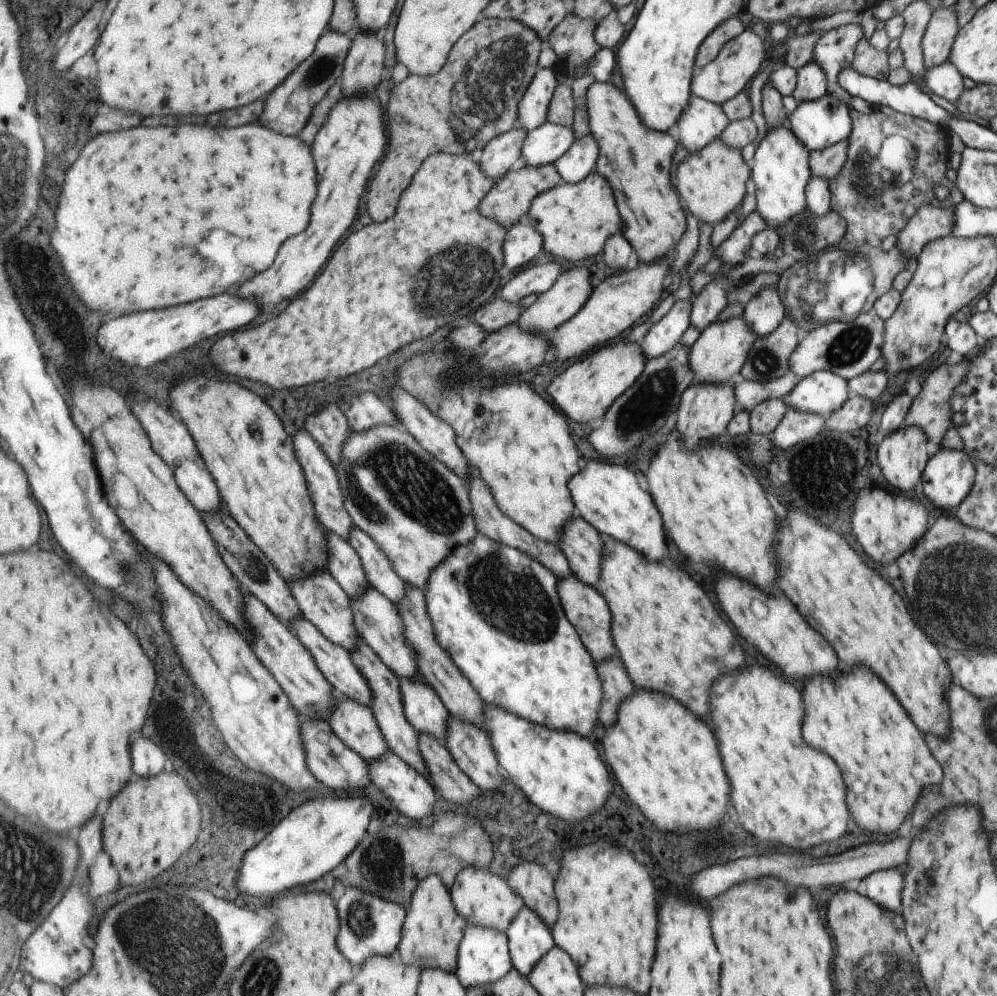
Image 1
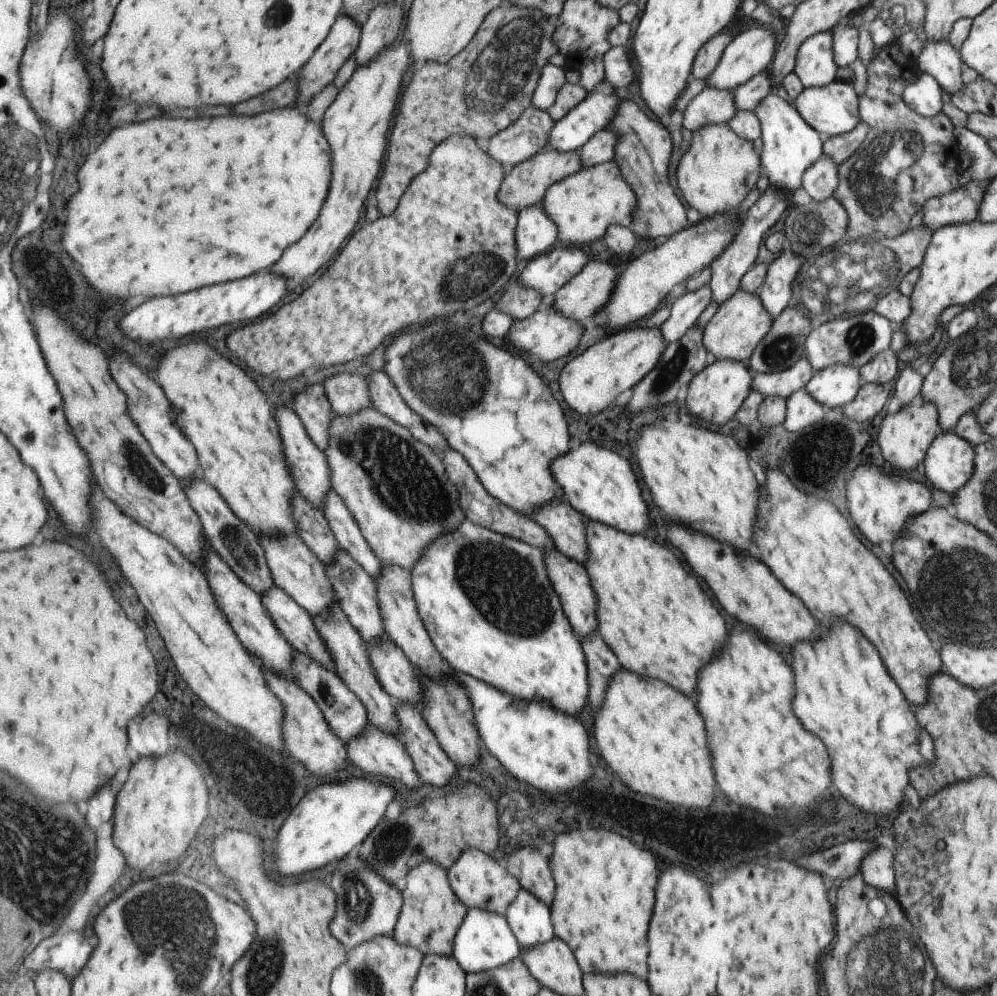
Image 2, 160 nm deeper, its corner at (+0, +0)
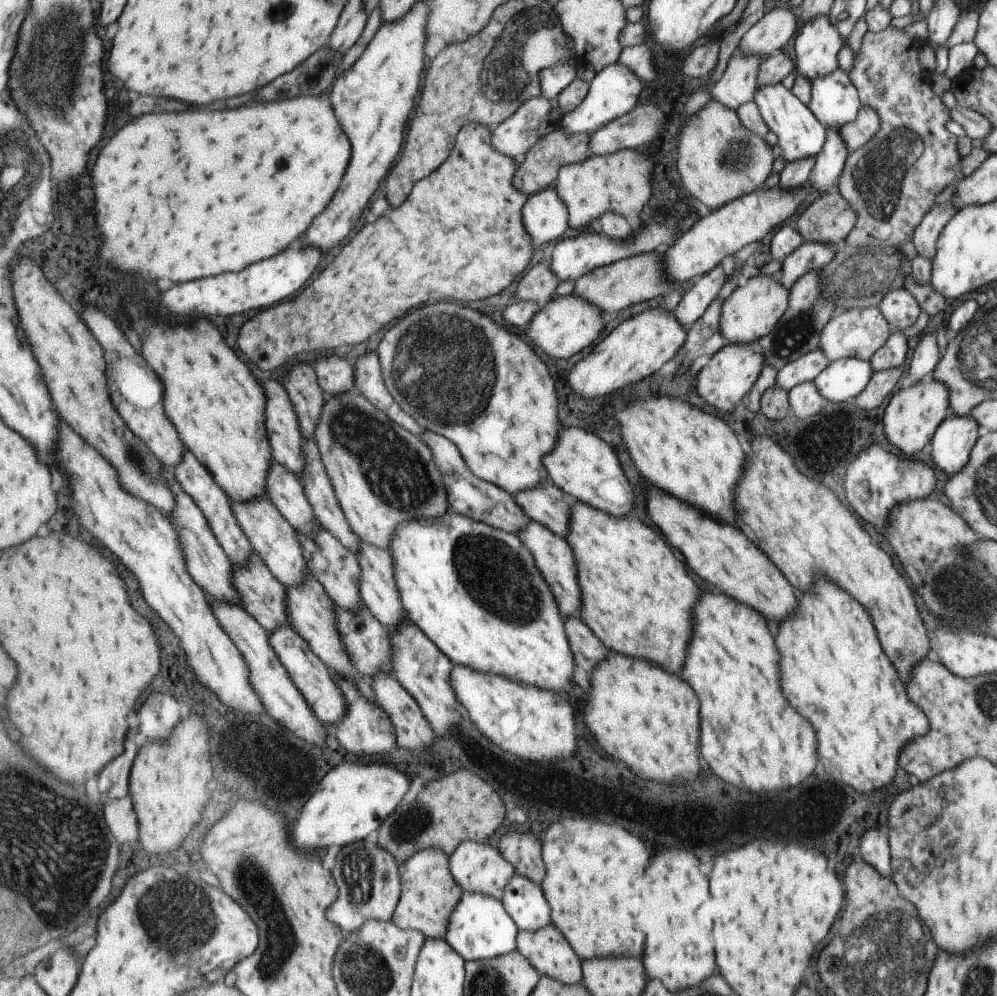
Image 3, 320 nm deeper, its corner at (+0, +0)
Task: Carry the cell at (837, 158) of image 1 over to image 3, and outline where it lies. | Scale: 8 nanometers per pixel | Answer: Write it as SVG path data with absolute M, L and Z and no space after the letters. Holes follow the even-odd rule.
M860 105L856 117L839 127L848 152L863 146L879 130L879 117L876 110L869 105Z

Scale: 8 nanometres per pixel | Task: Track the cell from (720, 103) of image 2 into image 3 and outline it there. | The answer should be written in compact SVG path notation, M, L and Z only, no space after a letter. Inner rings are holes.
M736 48L721 78L714 82L710 98L734 111L740 104L751 101L757 89L757 71L762 60L759 55L744 55Z

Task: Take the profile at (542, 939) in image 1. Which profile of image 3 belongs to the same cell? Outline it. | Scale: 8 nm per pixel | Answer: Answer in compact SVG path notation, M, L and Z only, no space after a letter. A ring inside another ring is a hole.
M513 875L502 901L521 931L535 932L553 923L552 906L544 887L527 875Z

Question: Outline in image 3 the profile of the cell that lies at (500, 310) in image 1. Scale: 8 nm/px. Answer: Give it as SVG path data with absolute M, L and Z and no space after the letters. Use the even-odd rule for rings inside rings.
M545 254L518 284L515 298L519 301L538 302L542 308L555 297L560 278L552 269L551 258Z

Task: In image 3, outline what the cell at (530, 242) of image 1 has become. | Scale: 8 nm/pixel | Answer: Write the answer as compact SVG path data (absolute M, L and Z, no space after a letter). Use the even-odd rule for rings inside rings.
M555 186L529 197L524 206L524 223L533 240L543 247L565 234L568 212Z

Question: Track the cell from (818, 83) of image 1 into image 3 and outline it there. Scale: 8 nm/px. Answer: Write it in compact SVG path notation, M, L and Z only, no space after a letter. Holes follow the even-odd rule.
M817 15L801 23L793 42L795 74L809 80L829 74L838 67L836 54L843 43L827 15Z

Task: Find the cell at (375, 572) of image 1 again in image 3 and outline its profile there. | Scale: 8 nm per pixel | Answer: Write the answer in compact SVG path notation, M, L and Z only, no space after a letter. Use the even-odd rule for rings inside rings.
M305 439L302 448L306 465L304 466L304 475L301 481L304 484L304 491L308 495L309 502L313 507L314 513L321 526L325 527L331 534L334 534L346 547L349 547L355 554L360 549L360 536L352 529L343 512L339 499L337 498L333 483L329 478L326 466L324 465L320 448L315 439Z

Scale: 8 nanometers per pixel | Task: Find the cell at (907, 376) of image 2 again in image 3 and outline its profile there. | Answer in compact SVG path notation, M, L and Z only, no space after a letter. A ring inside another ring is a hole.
M935 332L924 334L917 342L907 370L900 376L901 387L915 384L931 376L939 360L939 346L935 341Z

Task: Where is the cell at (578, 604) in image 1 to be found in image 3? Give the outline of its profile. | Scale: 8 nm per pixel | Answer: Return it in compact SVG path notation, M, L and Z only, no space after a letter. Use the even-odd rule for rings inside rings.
M532 521L531 525L527 529L523 529L519 535L520 539L529 547L537 563L537 568L542 572L549 588L553 591L553 596L563 611L563 615L565 617L576 616L580 608L580 590L574 558L565 537L537 521Z

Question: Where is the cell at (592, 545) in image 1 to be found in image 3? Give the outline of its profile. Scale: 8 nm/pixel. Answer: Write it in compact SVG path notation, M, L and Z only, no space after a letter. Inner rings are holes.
M549 476L535 488L517 493L515 499L533 521L548 526L562 537L565 536L571 500Z

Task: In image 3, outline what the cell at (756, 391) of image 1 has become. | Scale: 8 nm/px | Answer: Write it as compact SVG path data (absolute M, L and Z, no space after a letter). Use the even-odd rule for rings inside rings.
M819 348L806 352L777 371L775 382L778 387L788 391L793 386L805 381L812 381L828 364L830 360Z

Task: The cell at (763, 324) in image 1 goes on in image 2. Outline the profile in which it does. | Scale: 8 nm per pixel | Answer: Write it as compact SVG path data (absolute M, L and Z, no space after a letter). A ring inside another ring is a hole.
M785 247L766 268L766 275L757 294L772 318L789 304L791 282L802 263L798 254Z

